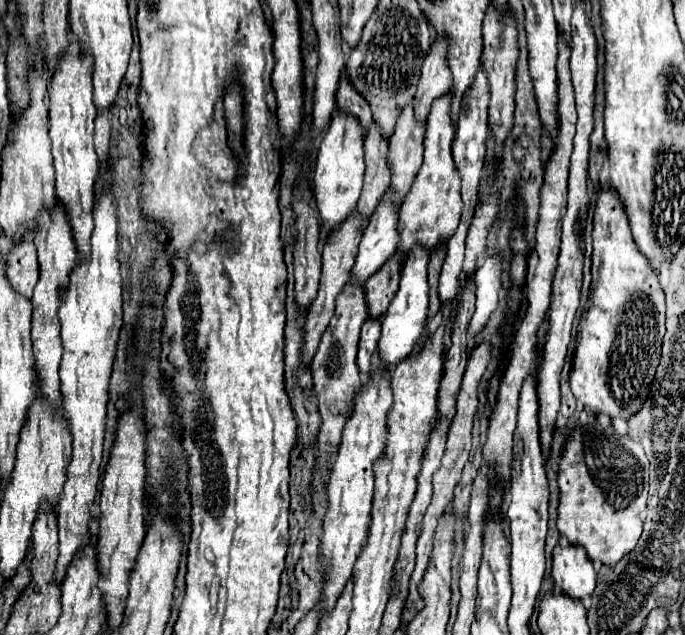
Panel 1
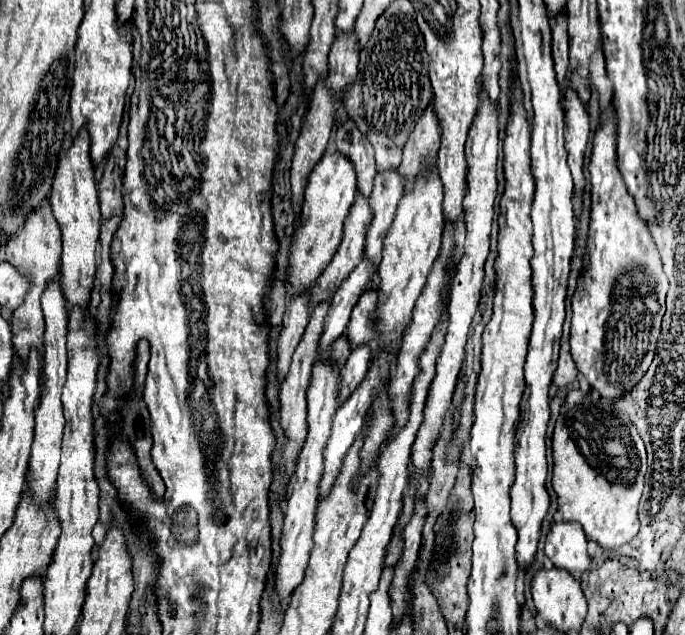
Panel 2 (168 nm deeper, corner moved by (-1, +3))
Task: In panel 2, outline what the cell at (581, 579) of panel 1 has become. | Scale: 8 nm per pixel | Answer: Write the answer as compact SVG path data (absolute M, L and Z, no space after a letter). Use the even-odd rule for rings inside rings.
M579 389L567 393L553 433L551 485L557 495L559 517L563 517L563 521L551 523L545 537L545 555L553 565L579 577L589 569L587 537L603 549L617 549L637 535L637 505L647 471L645 457L645 445L629 415L619 413L611 401L593 389L587 395Z

